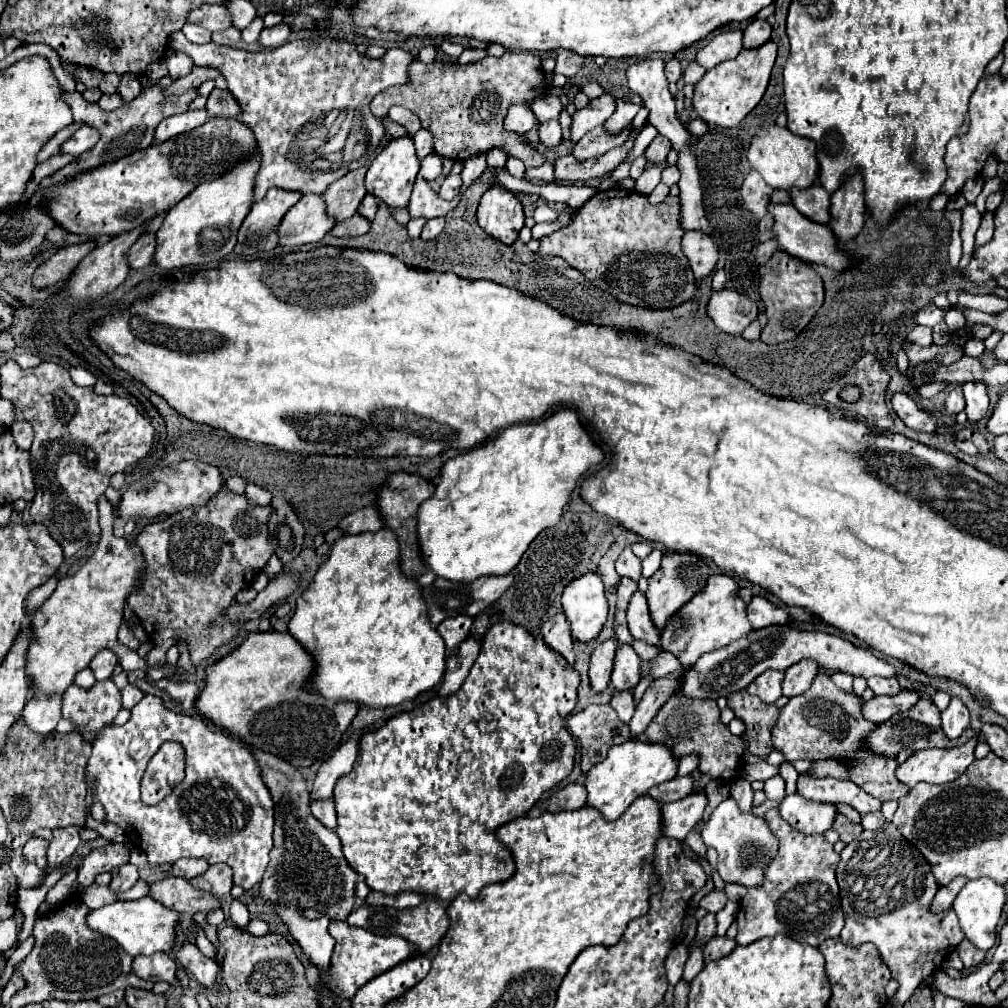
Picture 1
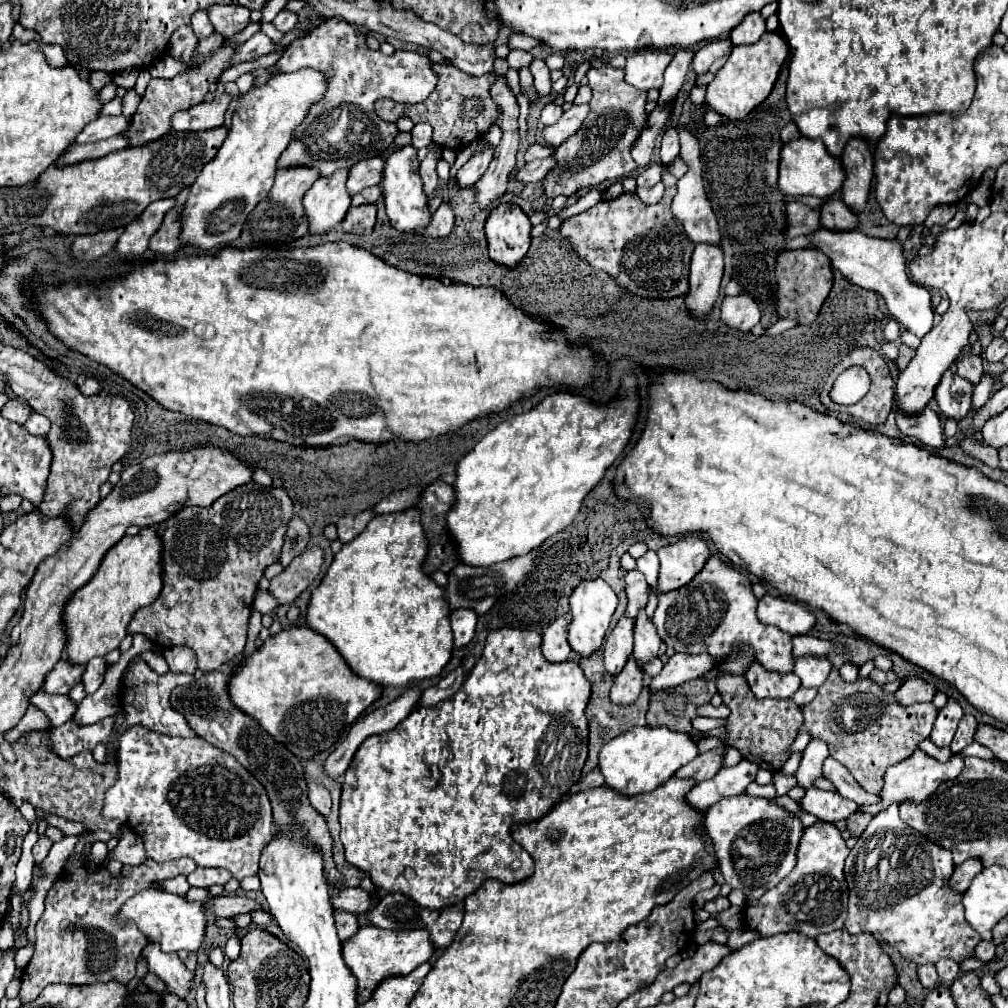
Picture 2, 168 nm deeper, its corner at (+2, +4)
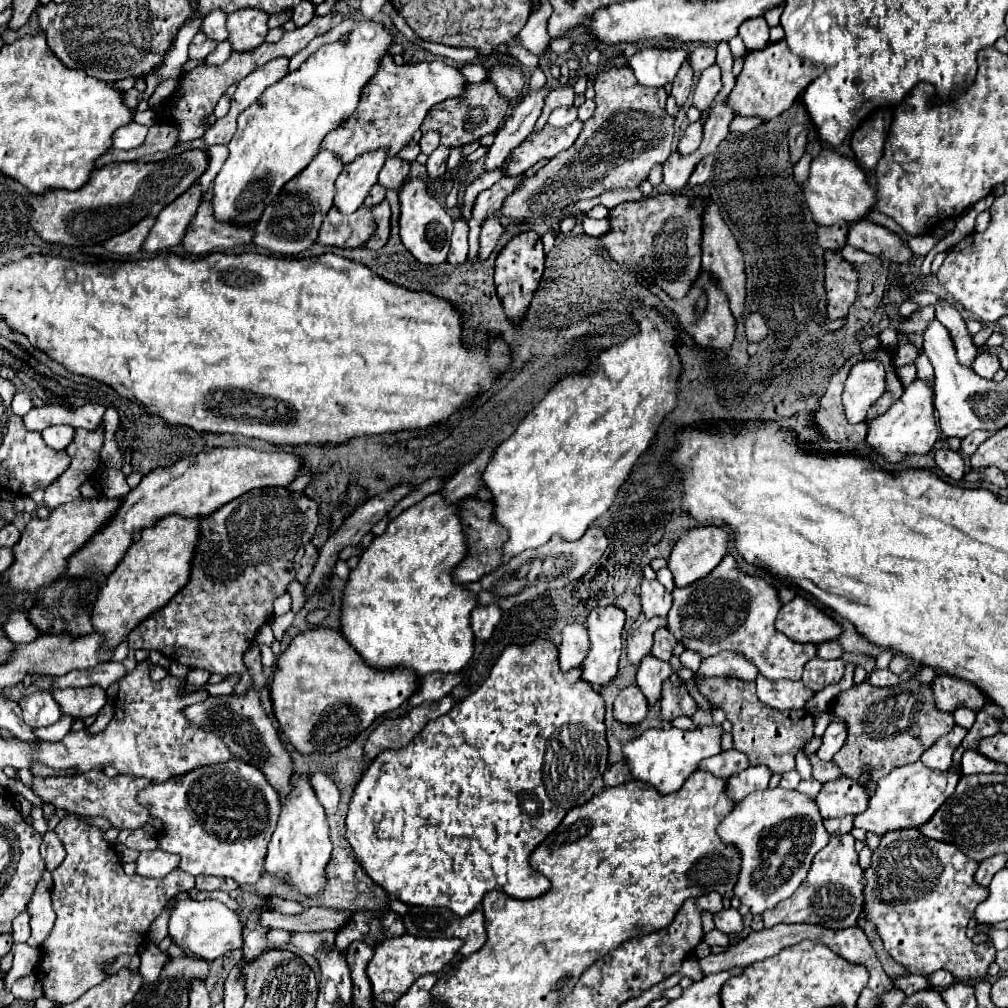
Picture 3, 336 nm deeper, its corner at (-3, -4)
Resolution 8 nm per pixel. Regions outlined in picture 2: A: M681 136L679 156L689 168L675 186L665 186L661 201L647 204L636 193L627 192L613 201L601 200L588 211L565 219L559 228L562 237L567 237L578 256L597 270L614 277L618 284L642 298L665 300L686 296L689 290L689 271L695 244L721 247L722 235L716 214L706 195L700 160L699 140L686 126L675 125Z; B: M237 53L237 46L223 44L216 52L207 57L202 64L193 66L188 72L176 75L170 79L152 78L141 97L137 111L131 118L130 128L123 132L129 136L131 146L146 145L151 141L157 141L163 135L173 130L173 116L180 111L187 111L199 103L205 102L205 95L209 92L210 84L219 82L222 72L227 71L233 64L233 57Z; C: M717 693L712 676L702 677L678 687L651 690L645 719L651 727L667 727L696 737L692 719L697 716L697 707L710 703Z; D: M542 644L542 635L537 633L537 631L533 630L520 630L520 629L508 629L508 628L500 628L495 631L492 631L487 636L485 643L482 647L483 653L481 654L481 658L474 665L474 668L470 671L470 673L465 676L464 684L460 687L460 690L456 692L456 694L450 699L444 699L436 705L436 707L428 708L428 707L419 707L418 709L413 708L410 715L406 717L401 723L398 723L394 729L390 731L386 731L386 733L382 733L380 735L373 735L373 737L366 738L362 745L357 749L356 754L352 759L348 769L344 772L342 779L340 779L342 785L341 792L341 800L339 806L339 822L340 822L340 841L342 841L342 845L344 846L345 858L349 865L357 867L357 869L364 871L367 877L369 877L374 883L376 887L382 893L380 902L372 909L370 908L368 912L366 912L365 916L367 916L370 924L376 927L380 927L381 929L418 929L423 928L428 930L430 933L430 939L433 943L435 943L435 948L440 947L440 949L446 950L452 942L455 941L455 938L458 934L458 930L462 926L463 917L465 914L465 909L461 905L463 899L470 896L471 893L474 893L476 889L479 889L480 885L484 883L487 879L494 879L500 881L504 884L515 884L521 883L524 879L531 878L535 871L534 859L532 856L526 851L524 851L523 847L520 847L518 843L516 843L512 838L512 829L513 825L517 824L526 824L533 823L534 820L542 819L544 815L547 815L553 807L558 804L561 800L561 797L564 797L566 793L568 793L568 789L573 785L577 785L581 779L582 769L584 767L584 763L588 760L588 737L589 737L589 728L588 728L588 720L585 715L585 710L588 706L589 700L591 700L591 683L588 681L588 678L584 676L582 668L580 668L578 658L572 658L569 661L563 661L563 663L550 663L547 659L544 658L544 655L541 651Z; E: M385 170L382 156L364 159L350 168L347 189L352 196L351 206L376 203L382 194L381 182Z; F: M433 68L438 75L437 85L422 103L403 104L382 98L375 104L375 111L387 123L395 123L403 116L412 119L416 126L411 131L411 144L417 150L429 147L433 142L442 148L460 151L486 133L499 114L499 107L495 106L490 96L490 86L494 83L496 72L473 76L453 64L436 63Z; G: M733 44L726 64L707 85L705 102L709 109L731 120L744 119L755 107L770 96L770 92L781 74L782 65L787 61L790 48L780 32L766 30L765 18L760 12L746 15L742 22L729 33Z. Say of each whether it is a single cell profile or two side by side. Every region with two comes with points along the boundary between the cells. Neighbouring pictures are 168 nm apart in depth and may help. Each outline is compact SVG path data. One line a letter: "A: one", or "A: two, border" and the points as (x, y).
A: two, border (675, 185), (676, 192), (672, 197), (670, 209), (685, 235), (694, 244)
B: one
C: one
D: two, border (384, 892), (401, 892), (422, 906), (430, 908), (442, 908), (455, 903), (460, 904)
E: two, border (379, 185), (369, 186), (352, 196)
F: two, border (416, 124), (421, 121), (427, 122), (432, 128), (433, 141)
G: two, border (766, 30), (753, 43), (733, 46)

